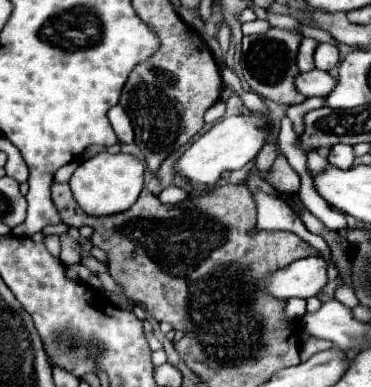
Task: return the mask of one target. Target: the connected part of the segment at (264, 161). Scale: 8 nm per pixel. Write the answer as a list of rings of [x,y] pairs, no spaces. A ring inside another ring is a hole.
[[[267,143],[267,145],[259,151],[259,155],[255,157],[255,167],[257,167],[257,171],[259,171],[259,173],[267,173],[267,171],[271,169],[275,157],[277,157],[275,145],[273,145],[273,143]]]

